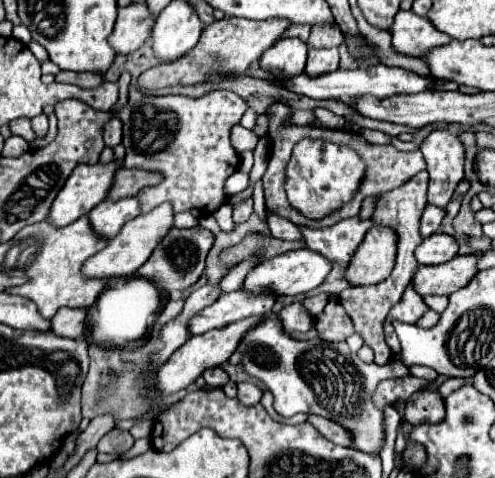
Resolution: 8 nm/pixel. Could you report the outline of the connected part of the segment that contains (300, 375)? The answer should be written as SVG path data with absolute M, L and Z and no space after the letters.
M276 315L266 317L256 329L248 331L238 345L238 351L242 353L244 369L272 391L274 409L280 417L292 417L296 413L320 415L348 429L352 437L350 449L372 455L378 455L382 451L384 415L382 409L374 405L372 395L382 379L408 375L408 367L402 361L392 359L384 365L364 363L356 353L348 349L344 341L296 341L284 333Z

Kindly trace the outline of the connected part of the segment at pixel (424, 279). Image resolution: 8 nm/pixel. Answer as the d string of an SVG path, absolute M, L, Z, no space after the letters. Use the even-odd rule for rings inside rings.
M456 255L452 261L442 265L418 265L412 287L420 295L452 295L460 287L468 285L468 281L476 275L478 255Z

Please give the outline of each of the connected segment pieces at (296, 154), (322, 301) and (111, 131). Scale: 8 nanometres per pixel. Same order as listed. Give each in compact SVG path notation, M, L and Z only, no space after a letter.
M304 137L292 149L286 165L288 203L308 219L324 219L354 199L366 173L366 163L356 149L342 143Z
M318 293L318 295L308 297L308 299L302 301L302 305L306 307L306 311L308 311L310 315L314 315L314 317L322 313L322 309L326 307L326 303L328 303L328 295L326 295L326 293Z
M110 117L110 121L104 125L102 129L102 135L104 135L104 143L108 147L116 147L120 141L122 141L122 129L120 129L120 119L116 117Z

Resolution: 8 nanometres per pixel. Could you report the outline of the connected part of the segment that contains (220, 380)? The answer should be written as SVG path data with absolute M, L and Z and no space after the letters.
M220 367L206 369L202 377L206 379L206 383L208 383L210 387L224 387L224 385L228 383L228 375L226 375L226 371L222 371Z

